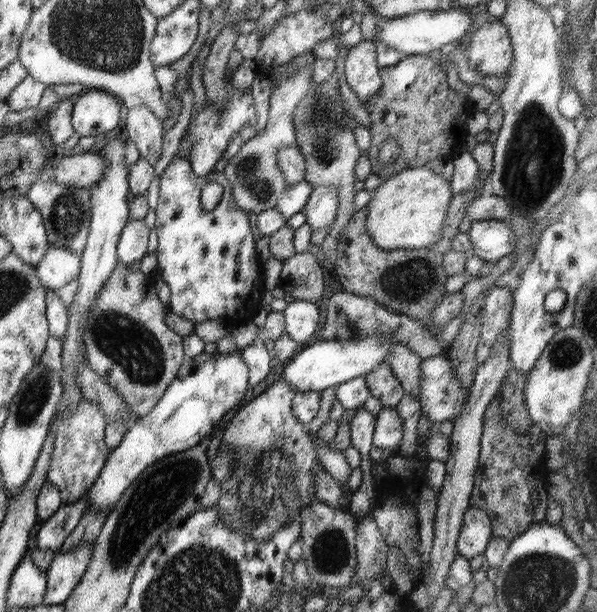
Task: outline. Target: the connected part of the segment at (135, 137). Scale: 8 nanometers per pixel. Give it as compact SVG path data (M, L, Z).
M147 107L132 108L126 115L126 131L127 139L134 143L140 156L144 157L152 167L156 167L163 149L162 121Z

